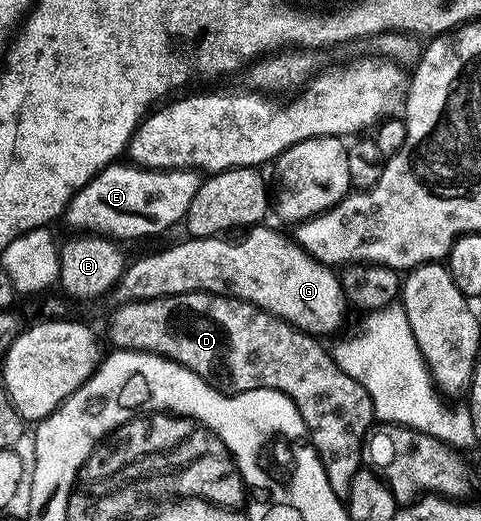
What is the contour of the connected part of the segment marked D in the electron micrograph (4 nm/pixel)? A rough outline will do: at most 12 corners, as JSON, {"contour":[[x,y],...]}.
{"contour":[[236,296],[117,304],[109,340],[230,394],[295,402],[339,497],[367,390],[318,337]]}

